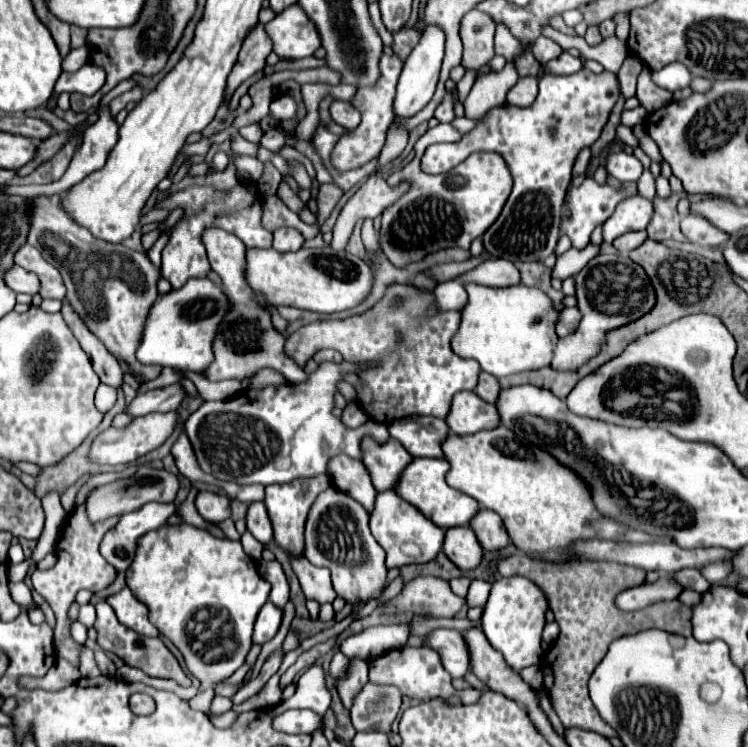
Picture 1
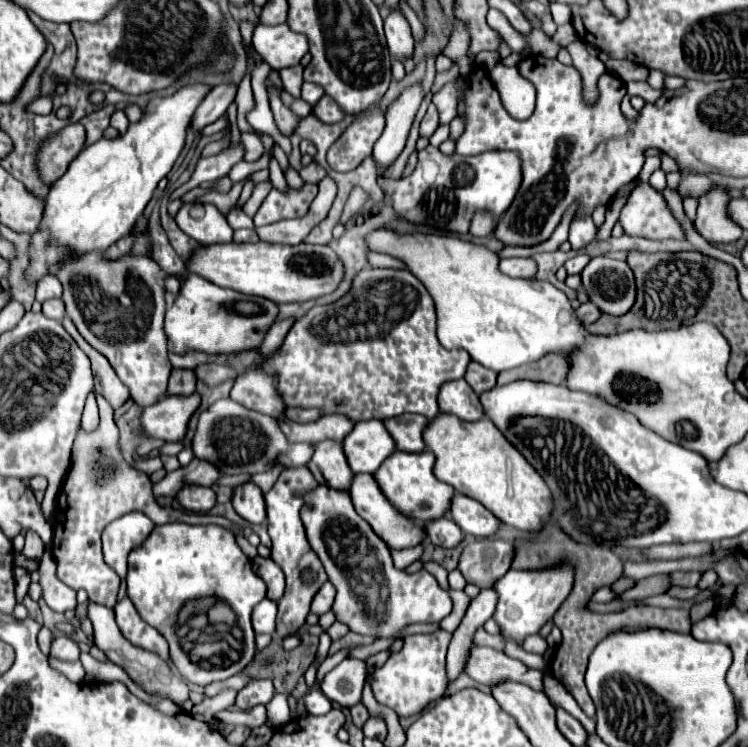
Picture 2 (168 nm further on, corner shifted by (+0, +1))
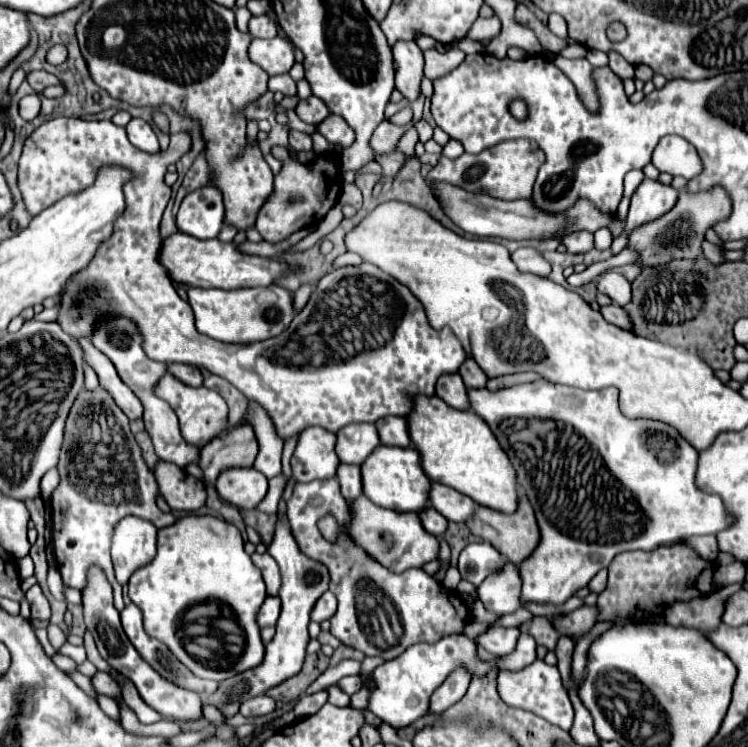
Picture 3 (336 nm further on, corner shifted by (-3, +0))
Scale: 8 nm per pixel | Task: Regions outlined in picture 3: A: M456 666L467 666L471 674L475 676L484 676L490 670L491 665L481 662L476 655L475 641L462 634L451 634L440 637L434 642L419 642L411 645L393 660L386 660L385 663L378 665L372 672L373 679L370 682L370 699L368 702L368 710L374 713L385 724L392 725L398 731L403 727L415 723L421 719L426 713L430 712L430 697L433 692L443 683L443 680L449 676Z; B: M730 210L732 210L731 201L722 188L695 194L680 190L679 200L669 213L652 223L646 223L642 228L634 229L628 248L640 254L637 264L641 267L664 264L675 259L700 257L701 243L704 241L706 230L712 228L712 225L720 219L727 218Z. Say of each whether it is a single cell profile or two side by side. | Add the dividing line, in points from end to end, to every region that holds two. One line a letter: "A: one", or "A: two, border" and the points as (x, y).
A: one
B: one

